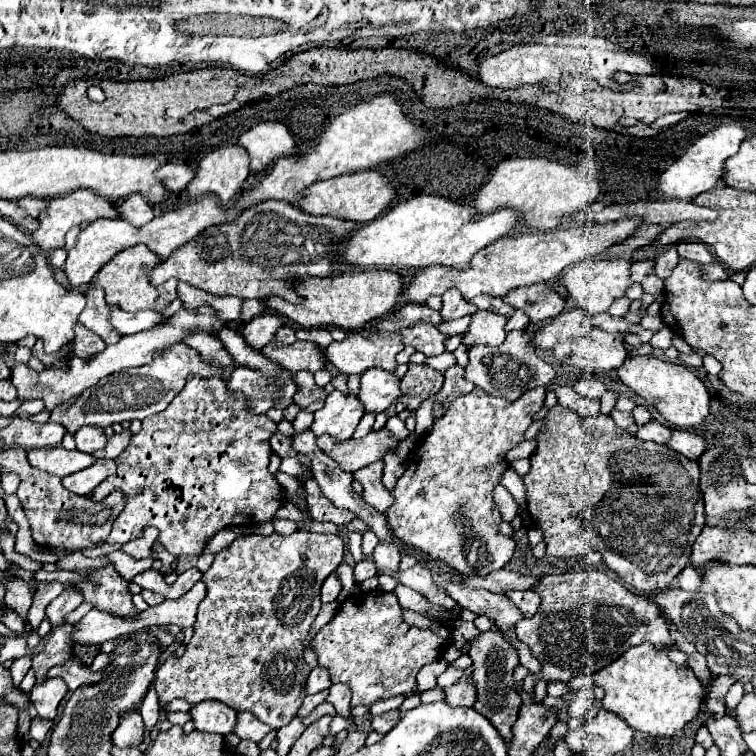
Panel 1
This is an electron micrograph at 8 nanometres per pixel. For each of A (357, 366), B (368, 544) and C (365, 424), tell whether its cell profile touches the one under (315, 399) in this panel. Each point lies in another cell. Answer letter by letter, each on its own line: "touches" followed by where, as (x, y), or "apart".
A: apart
B: apart
C: apart

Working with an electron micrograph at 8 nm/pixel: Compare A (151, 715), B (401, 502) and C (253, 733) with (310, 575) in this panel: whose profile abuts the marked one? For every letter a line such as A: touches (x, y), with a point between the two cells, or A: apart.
A: touches (156, 691)
B: apart
C: touches (256, 717)

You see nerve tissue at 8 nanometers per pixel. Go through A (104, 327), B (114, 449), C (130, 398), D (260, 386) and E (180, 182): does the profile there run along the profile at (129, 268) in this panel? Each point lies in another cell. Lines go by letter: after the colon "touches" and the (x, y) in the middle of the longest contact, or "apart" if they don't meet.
A: touches (103, 291)
B: apart
C: apart
D: apart
E: apart

